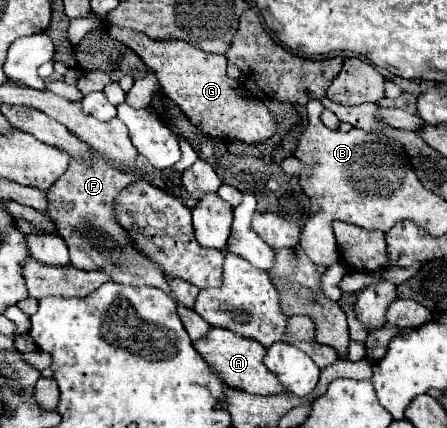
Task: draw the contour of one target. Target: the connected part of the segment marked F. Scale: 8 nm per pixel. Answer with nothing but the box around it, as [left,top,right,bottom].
[49,157,169,291]

